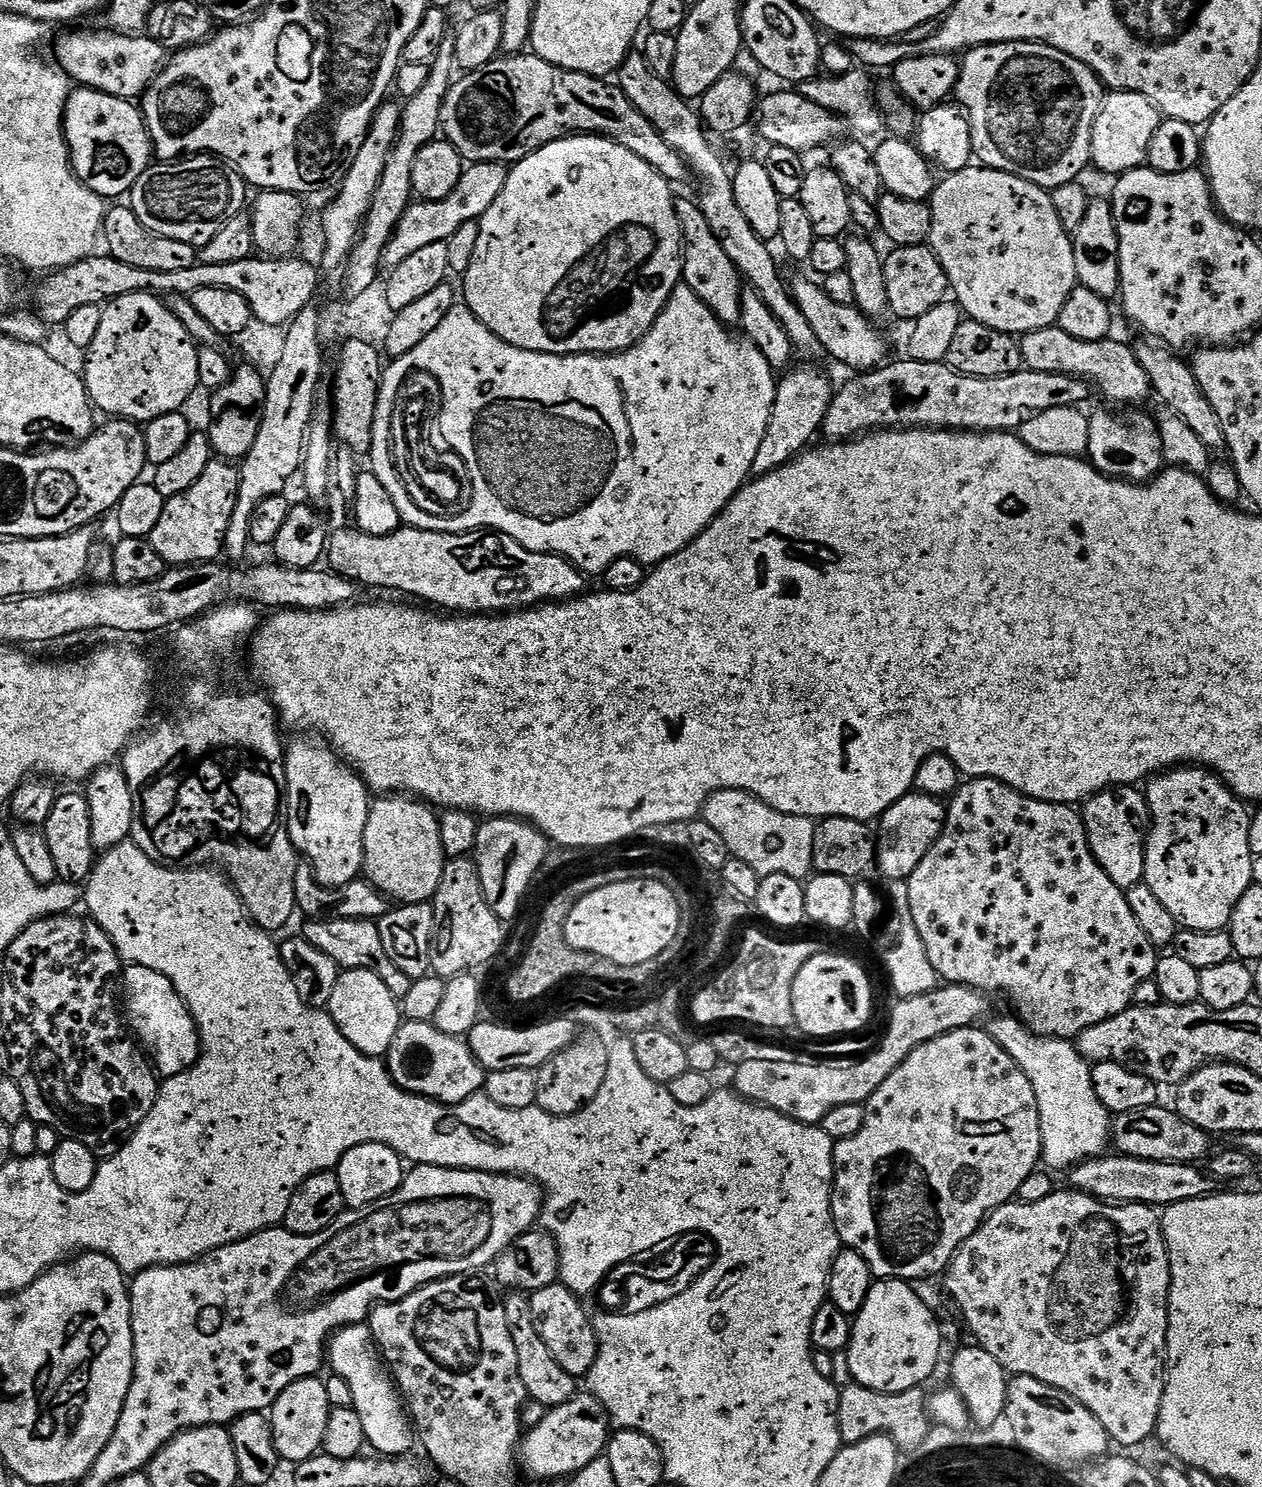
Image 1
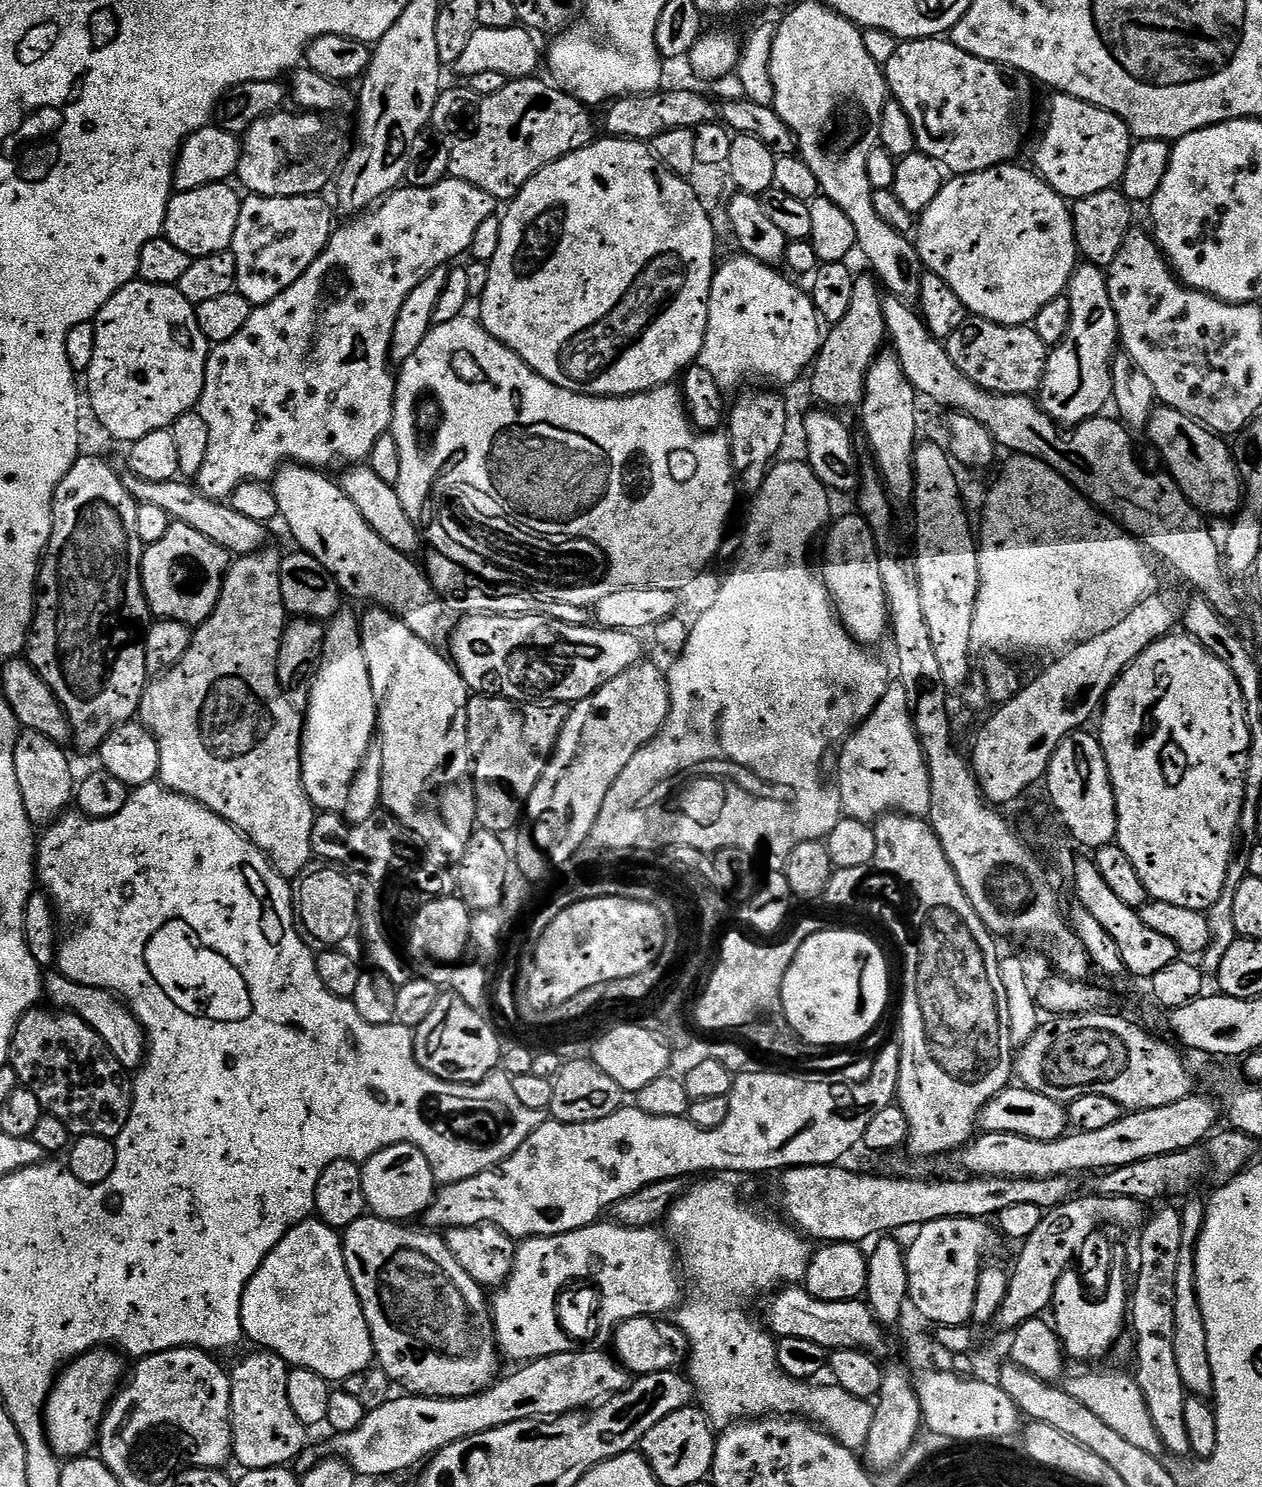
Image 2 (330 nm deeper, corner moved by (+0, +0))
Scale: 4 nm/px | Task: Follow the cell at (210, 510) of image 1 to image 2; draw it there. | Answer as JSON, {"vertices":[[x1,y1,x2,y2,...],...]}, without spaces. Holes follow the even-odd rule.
{"vertices":[[173,522,159,542,145,547,144,556,140,559,140,577,149,613,161,620,173,620,189,626,206,622,220,600,224,575,229,567,229,553,210,542,206,534,198,534,198,530,190,526]]}

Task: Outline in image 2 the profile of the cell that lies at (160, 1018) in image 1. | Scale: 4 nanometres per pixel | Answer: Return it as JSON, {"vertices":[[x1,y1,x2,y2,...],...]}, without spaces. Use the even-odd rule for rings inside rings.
{"vertices":[[49,971,42,980,42,992,47,1003,53,1009,73,1012,80,1016,102,1038,102,1042,114,1054,114,1058,125,1070,136,1070,144,1063,148,1051,148,1037,144,1027,138,1023,135,1015,112,993,101,988,82,986,73,980,67,980,59,971]]}

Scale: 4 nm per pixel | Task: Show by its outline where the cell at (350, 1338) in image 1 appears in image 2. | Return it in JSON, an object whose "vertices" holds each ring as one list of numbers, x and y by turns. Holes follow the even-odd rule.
{"vertices":[[309,1218,295,1224,282,1238,282,1242,270,1250,242,1294,240,1327,243,1335,247,1339,249,1336,256,1346,281,1356,289,1366,316,1372,329,1382,339,1382,367,1373,367,1368,374,1364,372,1335,362,1310,362,1302,346,1270,341,1233,318,1218]]}

